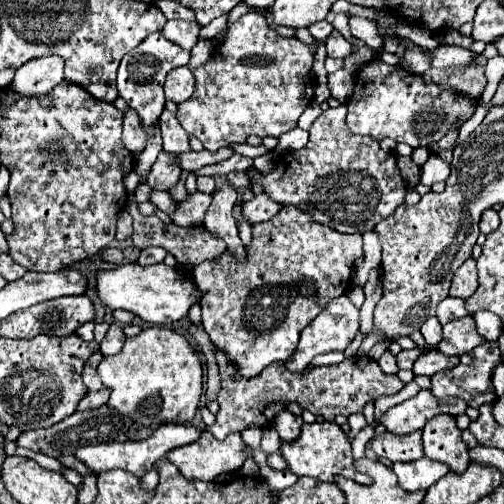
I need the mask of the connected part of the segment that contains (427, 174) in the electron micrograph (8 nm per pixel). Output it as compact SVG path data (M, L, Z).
M431 154L425 166L421 168L421 184L433 186L435 182L445 182L449 178L449 164L443 162L437 154Z

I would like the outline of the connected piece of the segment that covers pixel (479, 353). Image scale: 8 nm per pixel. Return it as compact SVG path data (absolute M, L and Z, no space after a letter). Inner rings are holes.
M485 342L485 344L477 346L473 352L463 354L459 359L460 362L456 367L441 371L431 378L435 398L463 398L472 408L479 408L483 402L493 402L497 396L491 386L491 374L493 374L493 368L501 362L501 352L499 352L497 344Z

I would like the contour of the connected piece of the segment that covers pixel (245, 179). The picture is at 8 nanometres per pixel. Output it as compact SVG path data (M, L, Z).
M231 172L227 175L228 182L234 187L234 188L243 188L243 187L249 187L250 186L250 179L248 175L245 172Z

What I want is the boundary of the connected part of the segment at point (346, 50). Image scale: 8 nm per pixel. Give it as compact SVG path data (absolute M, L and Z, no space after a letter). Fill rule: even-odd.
M333 30L331 36L325 40L325 48L327 56L331 58L347 58L351 54L351 44L337 30Z

